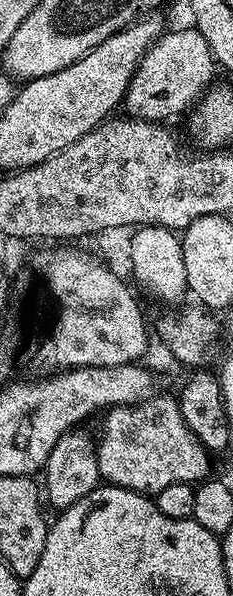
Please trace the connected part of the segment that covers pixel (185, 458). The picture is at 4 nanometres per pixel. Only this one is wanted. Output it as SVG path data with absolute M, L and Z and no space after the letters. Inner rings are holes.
M154 395L136 405L118 405L106 412L101 438L96 438L102 478L110 485L155 495L171 483L200 483L210 476L210 450L195 439L181 414L176 396Z

